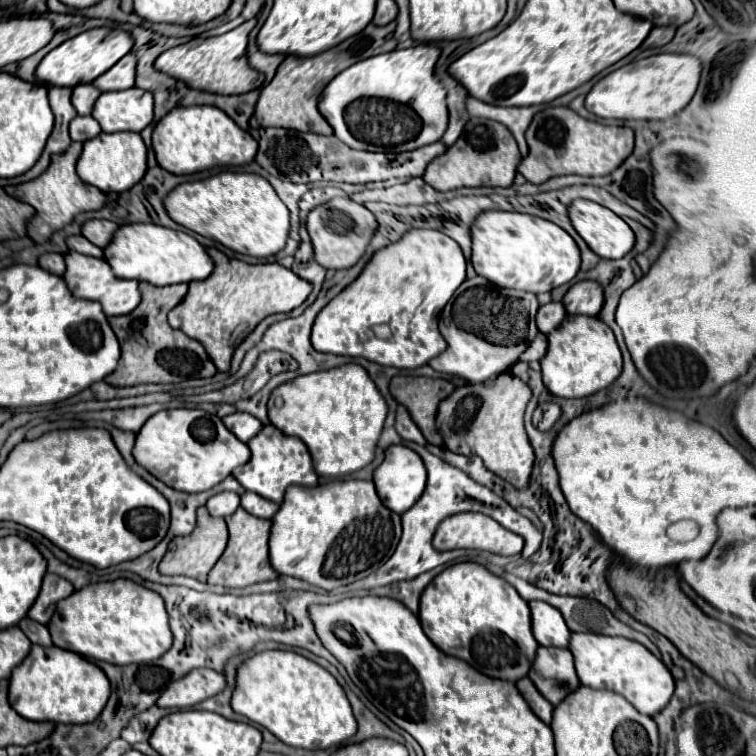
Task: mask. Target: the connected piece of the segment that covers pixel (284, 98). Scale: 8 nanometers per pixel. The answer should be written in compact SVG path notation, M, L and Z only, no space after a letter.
M392 21L384 27L376 27L374 23L370 23L360 35L348 37L344 43L338 43L336 47L322 51L318 55L312 55L312 57L288 55L280 63L272 81L260 89L260 97L256 101L256 111L250 119L250 125L256 123L258 127L284 127L284 129L332 135L332 127L318 113L318 107L316 107L318 95L322 93L322 89L326 87L326 83L332 77L336 77L340 71L344 71L352 63L378 55L378 53L392 51L396 47L396 39L392 37L394 29L396 29L396 21Z

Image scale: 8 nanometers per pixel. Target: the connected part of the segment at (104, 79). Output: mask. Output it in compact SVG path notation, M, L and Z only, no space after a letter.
M134 53L124 55L120 63L112 65L100 79L94 79L92 85L100 91L116 91L116 89L130 89L134 87L134 69L136 69L136 57Z

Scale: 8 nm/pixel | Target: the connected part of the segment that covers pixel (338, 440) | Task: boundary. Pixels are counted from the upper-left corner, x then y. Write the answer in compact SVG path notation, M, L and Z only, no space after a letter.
M346 363L328 371L298 375L296 379L276 387L268 401L268 417L272 425L278 427L282 433L298 437L306 443L312 455L314 471L322 477L342 477L370 465L374 461L376 445L384 429L386 415L388 415L388 405L384 397L376 389L366 369L356 363Z

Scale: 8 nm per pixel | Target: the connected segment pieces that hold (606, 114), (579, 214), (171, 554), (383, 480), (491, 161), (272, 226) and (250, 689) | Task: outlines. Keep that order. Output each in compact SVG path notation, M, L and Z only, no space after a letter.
M660 53L632 61L602 77L586 95L584 107L604 119L666 119L686 107L700 79L700 59Z
M572 201L568 215L578 235L602 259L620 259L634 245L632 229L616 213L594 201Z
M200 507L198 509L198 525L196 525L194 533L186 535L186 537L172 539L168 553L164 555L164 559L160 563L160 573L162 575L194 577L194 579L206 583L208 571L212 571L212 567L216 565L216 559L220 559L226 545L228 545L228 529L226 529L224 519L212 517L212 515L208 515L206 507Z
M392 445L386 449L382 465L374 471L374 485L382 503L402 515L424 493L426 467L412 449Z
M470 119L460 139L428 163L422 179L436 191L452 191L460 187L510 187L520 163L520 153L510 131L490 119Z
M216 173L200 181L176 185L164 199L164 207L178 225L210 237L224 247L252 257L270 257L284 249L290 215L270 183L254 173Z
M262 651L250 657L236 675L236 689L232 695L232 709L238 715L248 717L250 721L266 727L282 743L298 749L330 749L344 745L352 735L356 735L358 725L352 715L352 707L346 699L340 683L318 663L308 661L306 657L292 651Z

